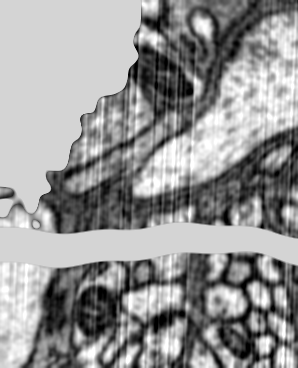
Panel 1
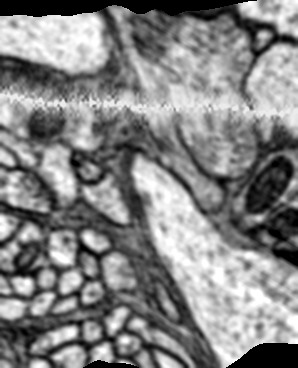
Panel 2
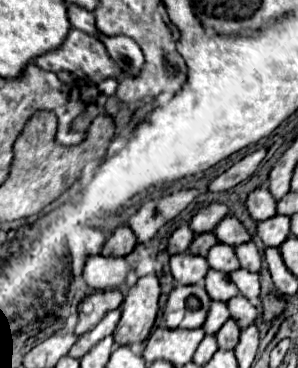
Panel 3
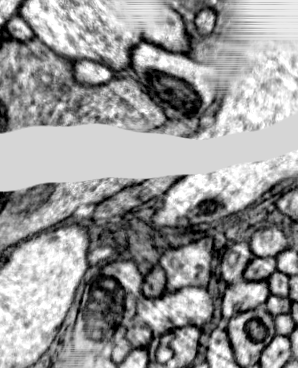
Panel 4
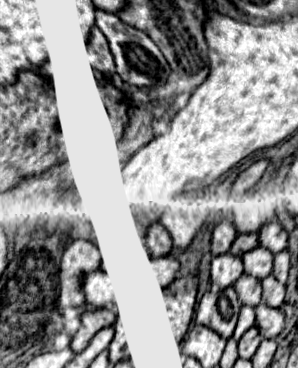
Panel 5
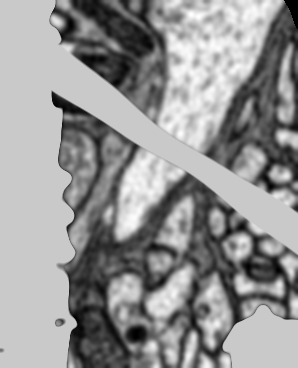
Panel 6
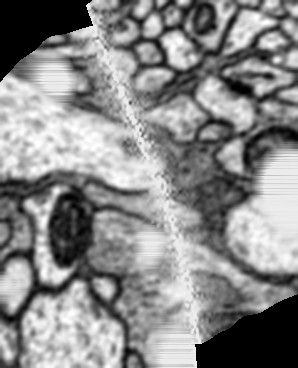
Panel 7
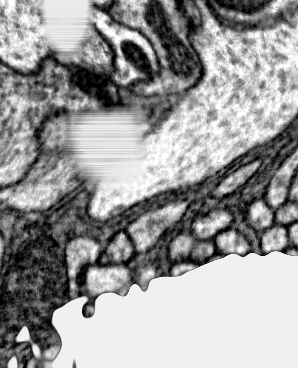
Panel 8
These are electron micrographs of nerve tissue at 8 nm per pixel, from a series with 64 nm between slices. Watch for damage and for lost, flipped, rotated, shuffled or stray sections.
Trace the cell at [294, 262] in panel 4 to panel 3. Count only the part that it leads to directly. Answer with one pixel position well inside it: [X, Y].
[229, 230]

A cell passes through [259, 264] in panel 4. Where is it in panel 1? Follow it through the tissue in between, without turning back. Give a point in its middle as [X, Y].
[239, 271]

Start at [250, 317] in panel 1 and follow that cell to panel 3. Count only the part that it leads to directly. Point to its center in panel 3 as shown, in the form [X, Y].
[218, 286]

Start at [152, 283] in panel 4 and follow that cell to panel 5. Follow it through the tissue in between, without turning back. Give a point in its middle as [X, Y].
[158, 243]

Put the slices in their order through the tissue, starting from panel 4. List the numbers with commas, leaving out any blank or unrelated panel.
4, 7, 1, 2, 6, 5, 8, 3

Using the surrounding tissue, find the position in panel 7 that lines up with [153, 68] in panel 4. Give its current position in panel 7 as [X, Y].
[58, 251]

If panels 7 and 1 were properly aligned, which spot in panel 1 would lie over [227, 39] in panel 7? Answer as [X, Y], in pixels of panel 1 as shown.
[215, 351]

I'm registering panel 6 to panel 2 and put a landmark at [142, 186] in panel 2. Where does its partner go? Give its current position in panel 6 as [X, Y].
[154, 206]

